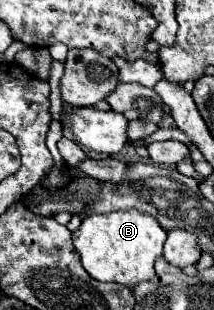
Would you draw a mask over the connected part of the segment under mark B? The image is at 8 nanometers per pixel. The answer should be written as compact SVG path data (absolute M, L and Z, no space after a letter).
M137 209L85 215L81 227L73 233L73 245L81 255L85 271L97 281L113 281L127 287L135 287L137 283L155 277L153 263L161 255L165 239L167 231L157 223L157 219Z

